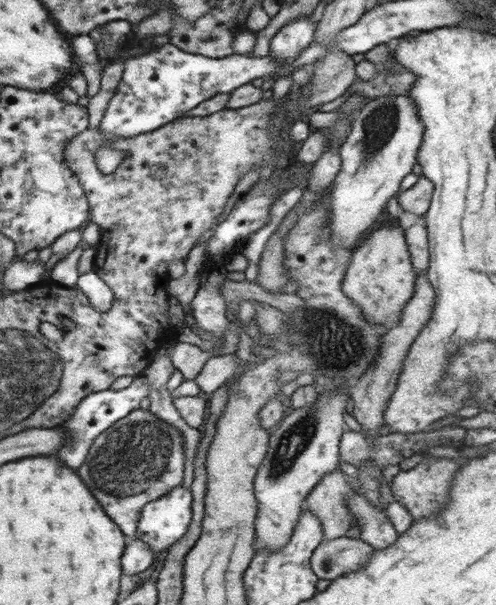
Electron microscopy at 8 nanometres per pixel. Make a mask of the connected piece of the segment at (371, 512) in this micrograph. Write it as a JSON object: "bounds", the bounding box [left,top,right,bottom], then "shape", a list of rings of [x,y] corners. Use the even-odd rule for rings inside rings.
{"bounds":[347,493,399,549],"shape":[[[358,493],[348,496],[347,506],[352,515],[359,520],[357,524],[361,526],[360,539],[363,542],[370,544],[374,549],[389,548],[396,543],[399,534],[383,507],[376,508]]]}

